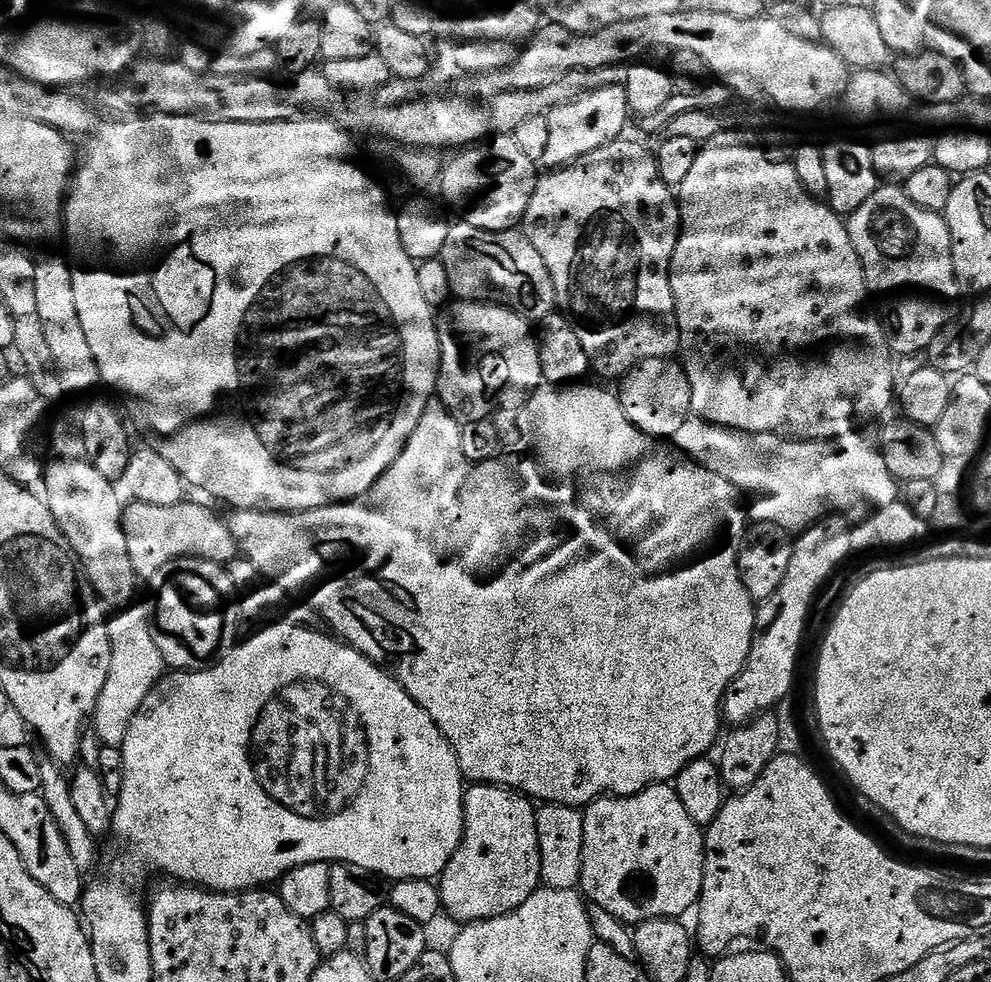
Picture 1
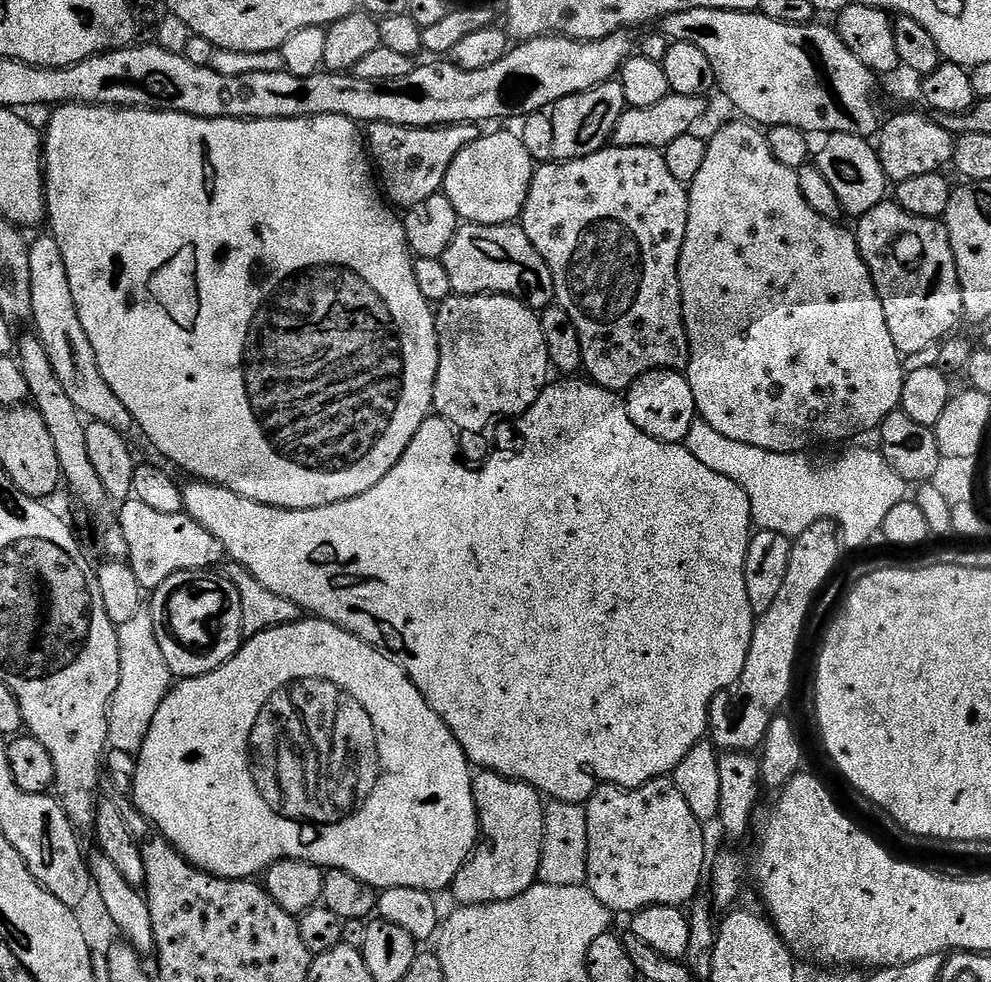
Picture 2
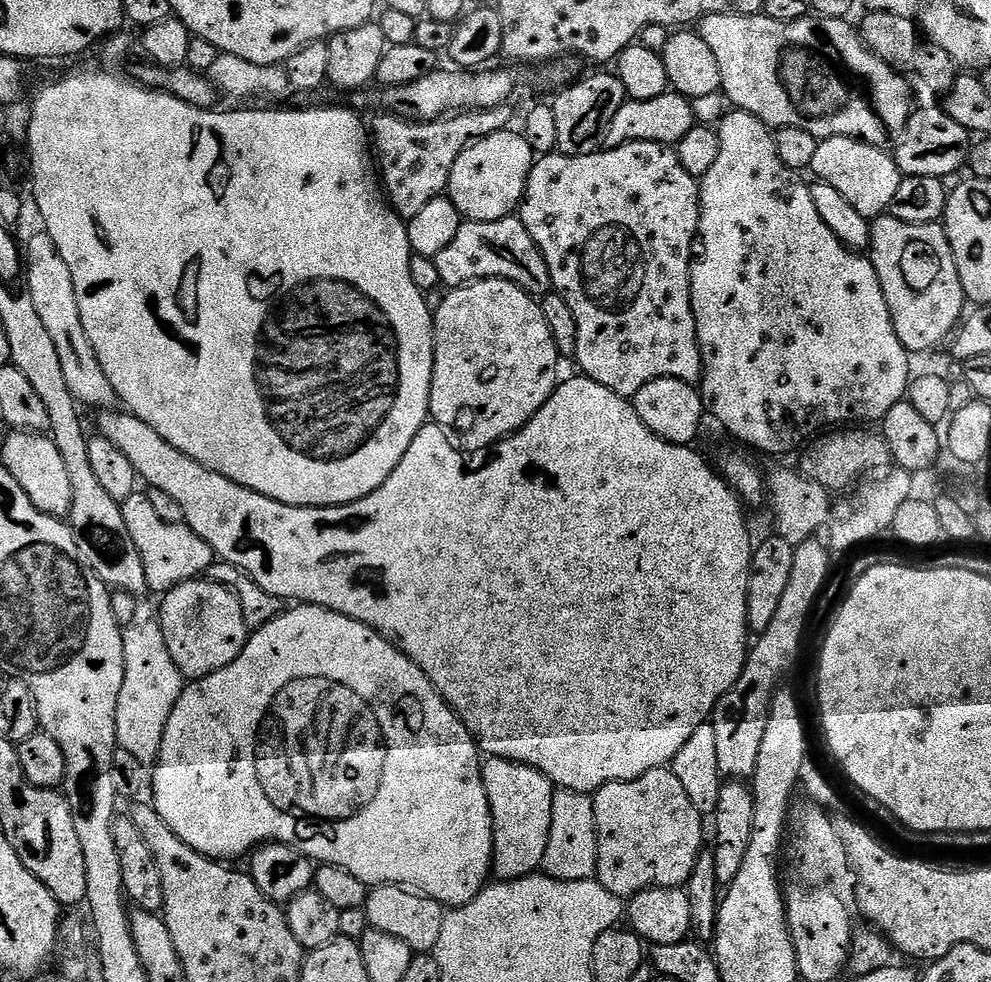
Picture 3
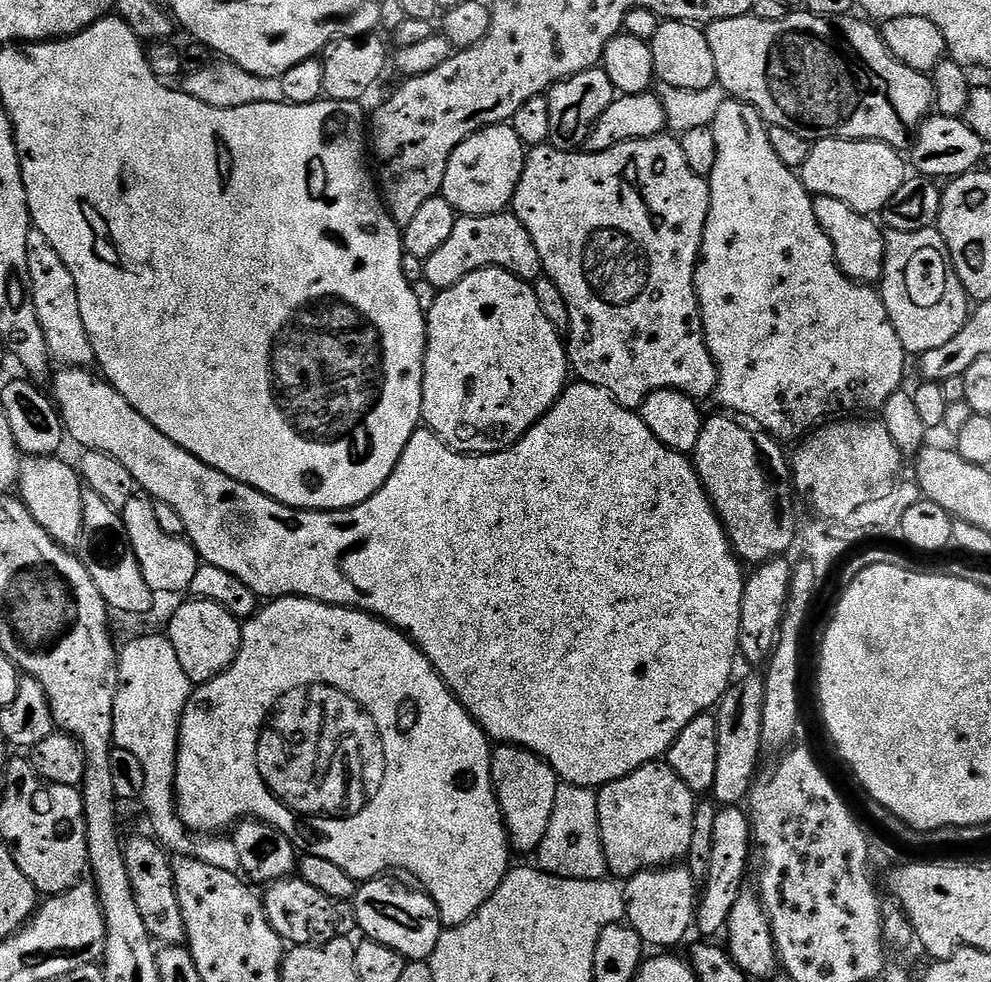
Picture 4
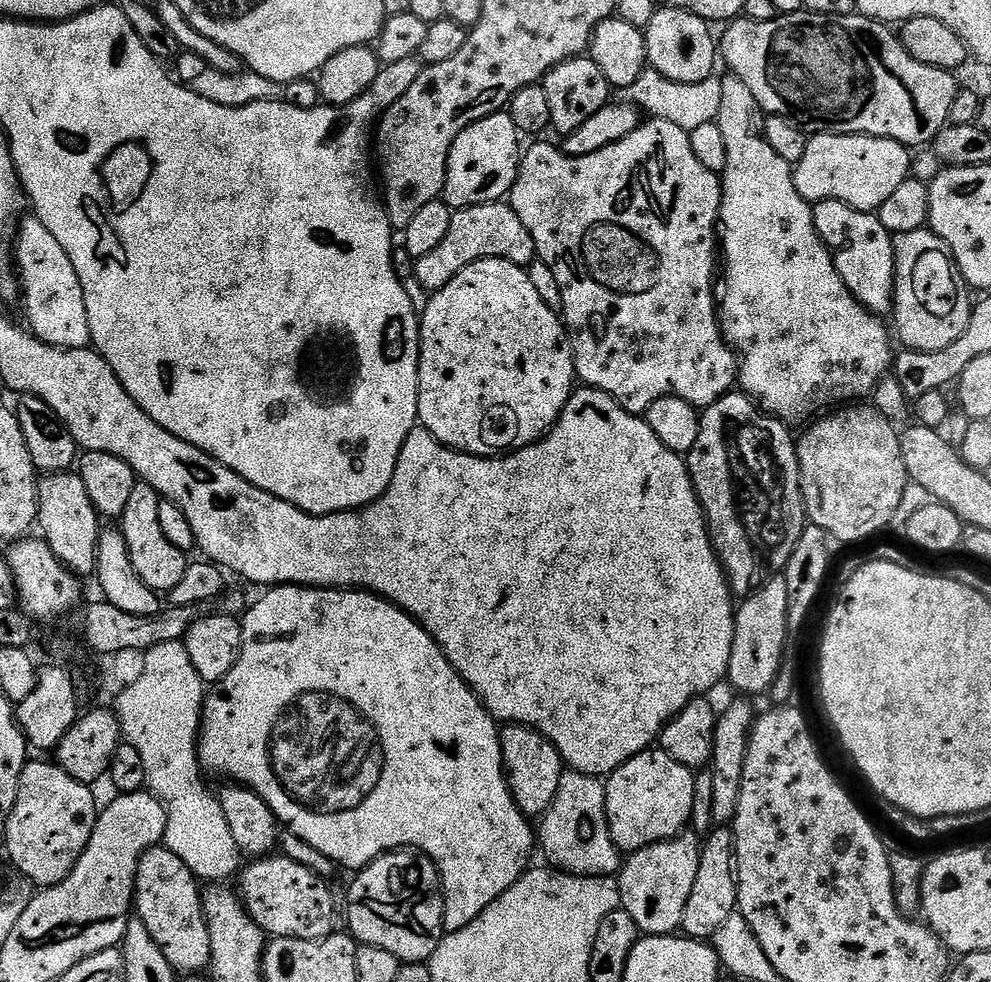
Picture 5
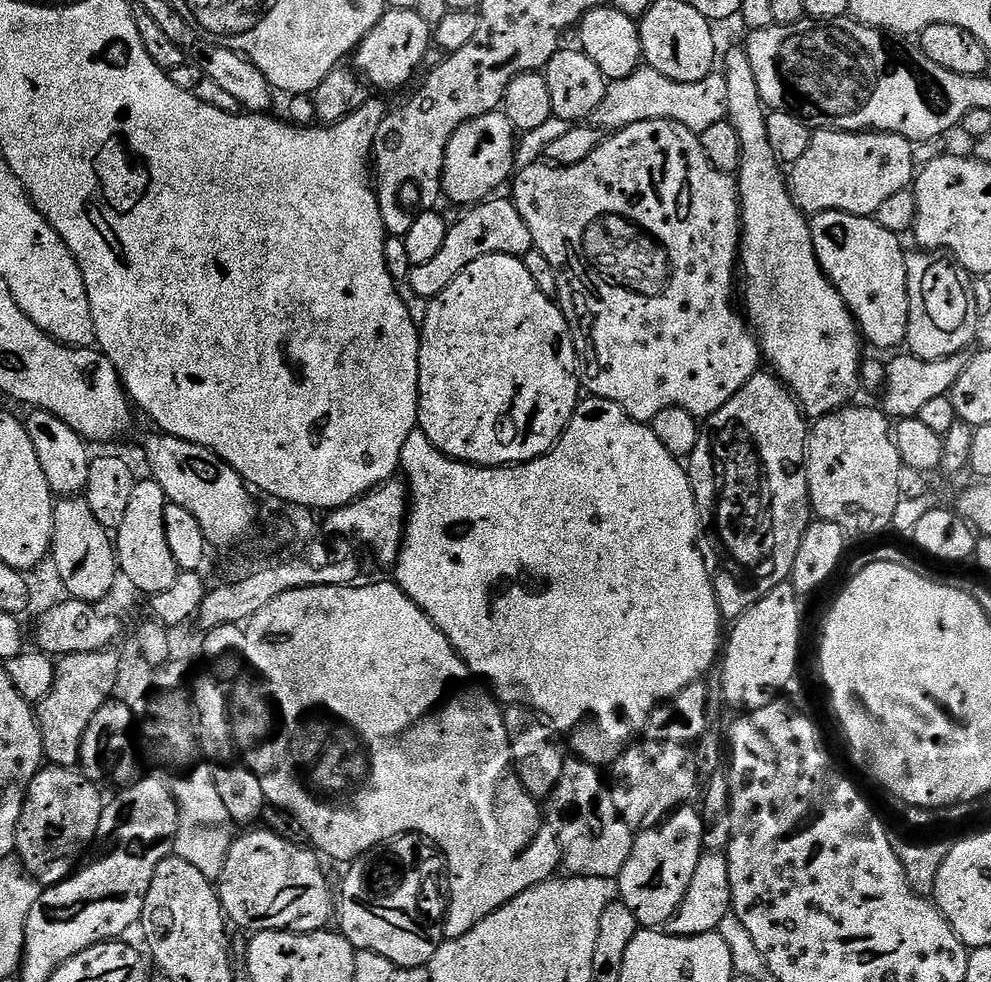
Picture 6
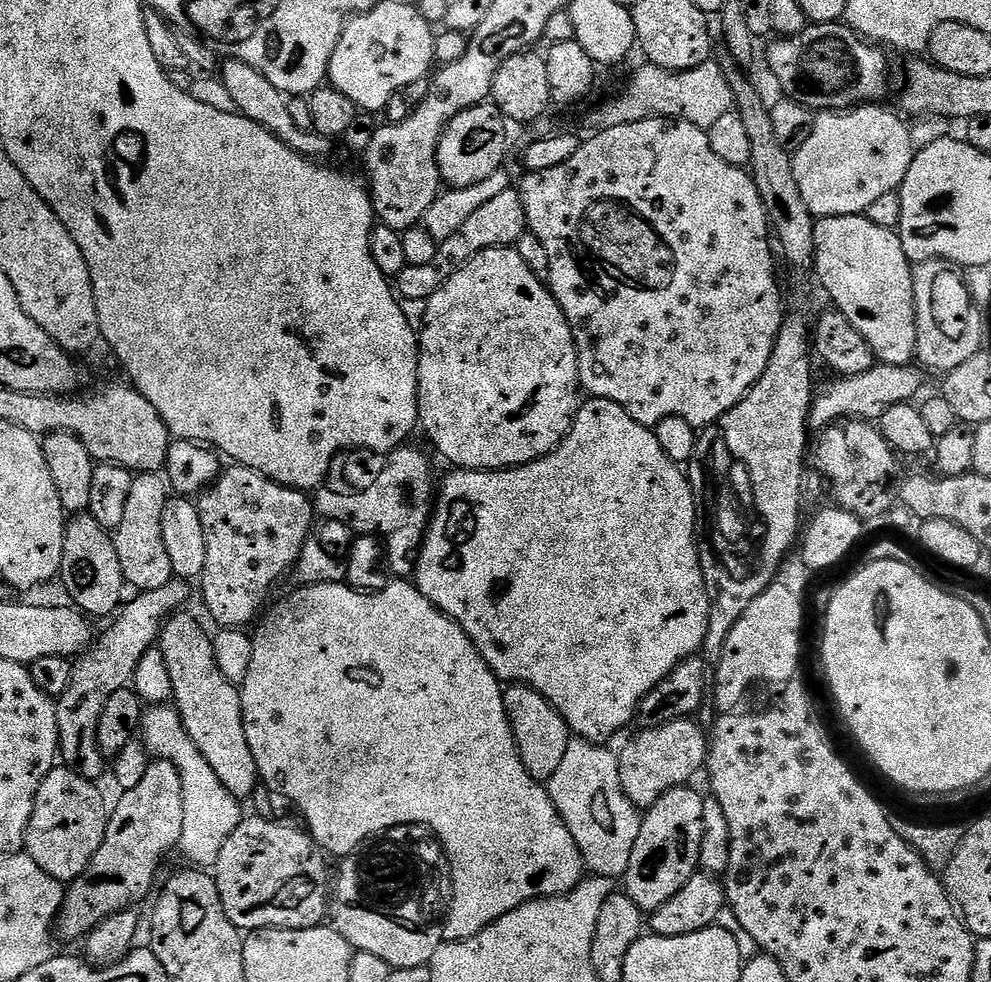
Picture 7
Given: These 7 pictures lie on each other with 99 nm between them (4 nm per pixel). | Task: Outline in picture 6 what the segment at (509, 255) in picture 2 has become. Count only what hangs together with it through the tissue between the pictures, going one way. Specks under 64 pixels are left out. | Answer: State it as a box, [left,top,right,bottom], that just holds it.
[406,198,533,302]

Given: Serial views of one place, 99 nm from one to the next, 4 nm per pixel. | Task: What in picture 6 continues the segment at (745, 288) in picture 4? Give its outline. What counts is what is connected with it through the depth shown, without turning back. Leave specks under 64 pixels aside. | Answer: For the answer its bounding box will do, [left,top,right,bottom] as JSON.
[722,47,862,418]

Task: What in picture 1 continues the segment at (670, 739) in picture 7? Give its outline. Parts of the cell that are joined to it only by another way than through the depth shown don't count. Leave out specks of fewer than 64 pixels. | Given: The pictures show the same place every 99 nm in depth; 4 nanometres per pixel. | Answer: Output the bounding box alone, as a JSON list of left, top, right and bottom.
[579,783,704,926]

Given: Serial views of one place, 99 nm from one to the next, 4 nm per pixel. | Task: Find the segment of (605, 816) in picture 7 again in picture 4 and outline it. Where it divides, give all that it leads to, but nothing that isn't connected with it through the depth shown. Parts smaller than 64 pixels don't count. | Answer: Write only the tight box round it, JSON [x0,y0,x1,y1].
[538,783,609,880]

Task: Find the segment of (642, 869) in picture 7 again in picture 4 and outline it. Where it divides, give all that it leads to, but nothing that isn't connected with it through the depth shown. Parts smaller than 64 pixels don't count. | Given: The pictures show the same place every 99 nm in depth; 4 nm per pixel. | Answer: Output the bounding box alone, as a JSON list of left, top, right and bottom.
[623,866,698,950]

